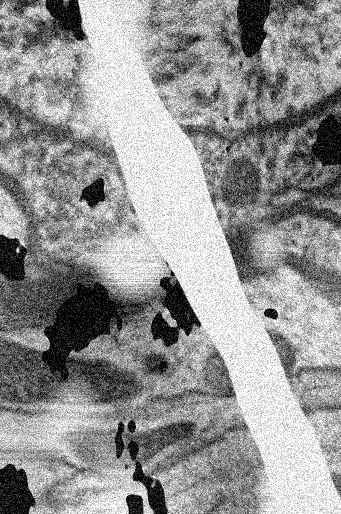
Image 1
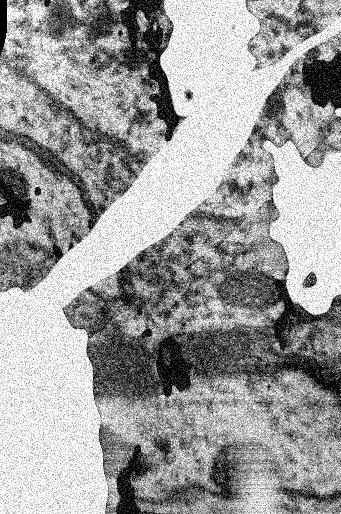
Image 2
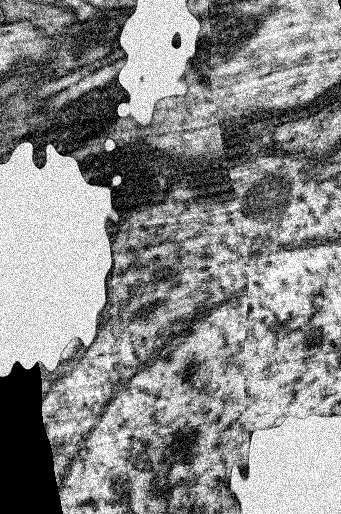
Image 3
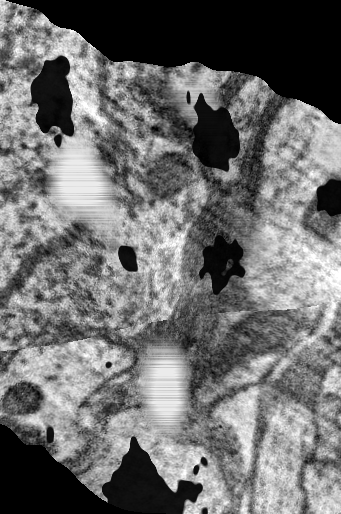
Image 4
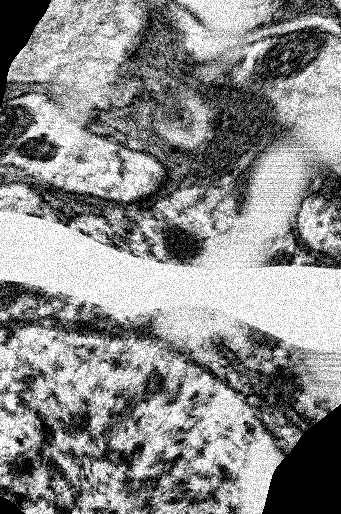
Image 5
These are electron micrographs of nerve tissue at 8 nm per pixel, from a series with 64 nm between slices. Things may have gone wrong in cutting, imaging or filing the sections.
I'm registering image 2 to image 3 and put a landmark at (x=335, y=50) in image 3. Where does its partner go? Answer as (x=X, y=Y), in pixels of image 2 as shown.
(x=336, y=420)

